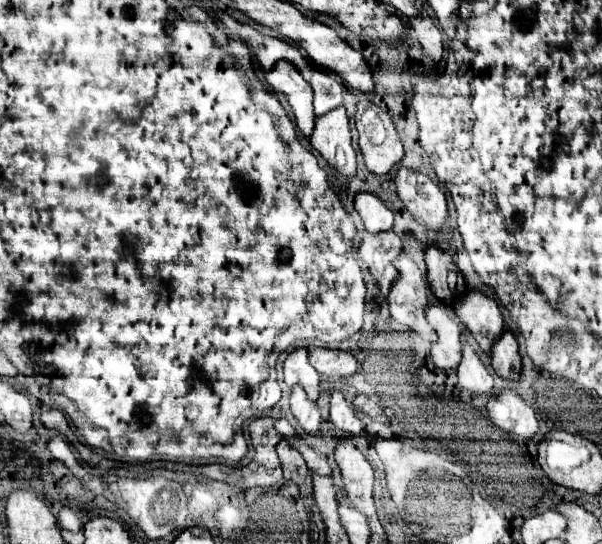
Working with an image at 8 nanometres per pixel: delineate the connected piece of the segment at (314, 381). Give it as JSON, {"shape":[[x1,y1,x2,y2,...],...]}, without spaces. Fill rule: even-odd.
{"shape":[[296,349,284,361,284,383,288,387,300,385,304,387,310,401,316,401,320,395,320,375,308,363,306,349]]}

